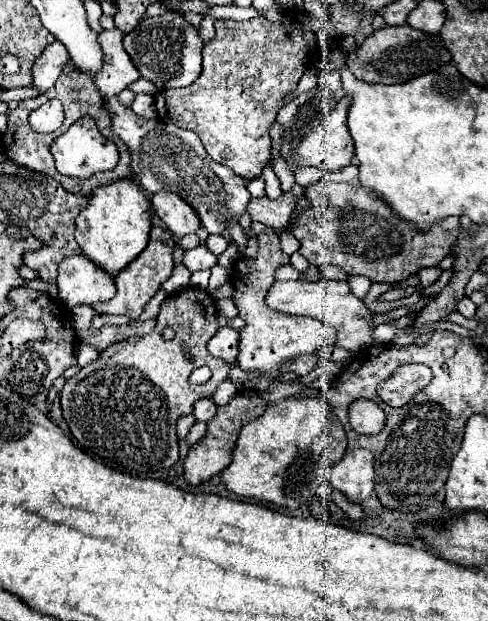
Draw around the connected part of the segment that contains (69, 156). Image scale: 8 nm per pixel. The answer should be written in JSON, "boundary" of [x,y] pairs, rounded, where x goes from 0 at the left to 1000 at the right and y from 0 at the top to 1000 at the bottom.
{"boundary":[[[164,190],[160,196],[152,196],[127,219],[119,219],[107,229],[102,245],[115,254],[119,277],[123,280],[143,280],[143,283],[156,283],[156,287],[184,287],[189,280],[230,274],[242,264],[242,238],[238,238],[238,232],[217,225],[201,213],[189,190]]]}

